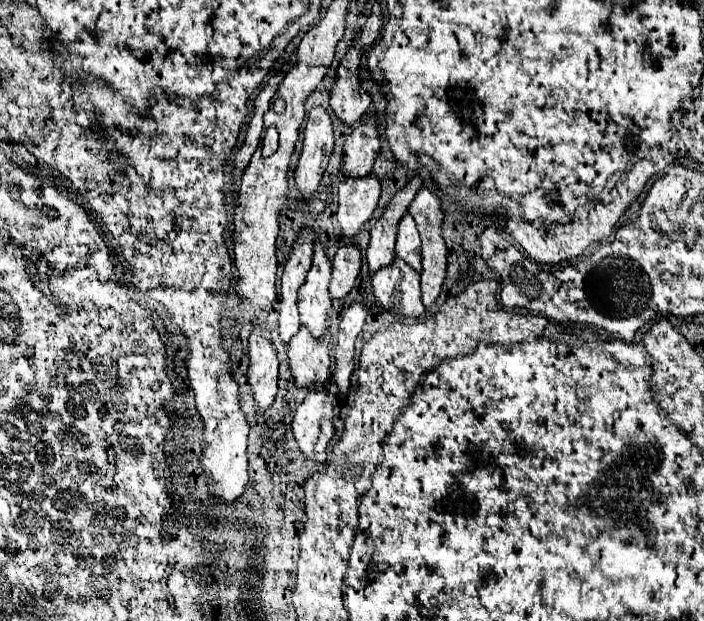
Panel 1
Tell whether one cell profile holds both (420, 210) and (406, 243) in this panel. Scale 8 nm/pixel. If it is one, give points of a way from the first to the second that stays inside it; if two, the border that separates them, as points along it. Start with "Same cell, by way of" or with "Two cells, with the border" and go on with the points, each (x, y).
Two cells, with the border (408, 212), (414, 217), (421, 239), (421, 264), (423, 267), (421, 273)

